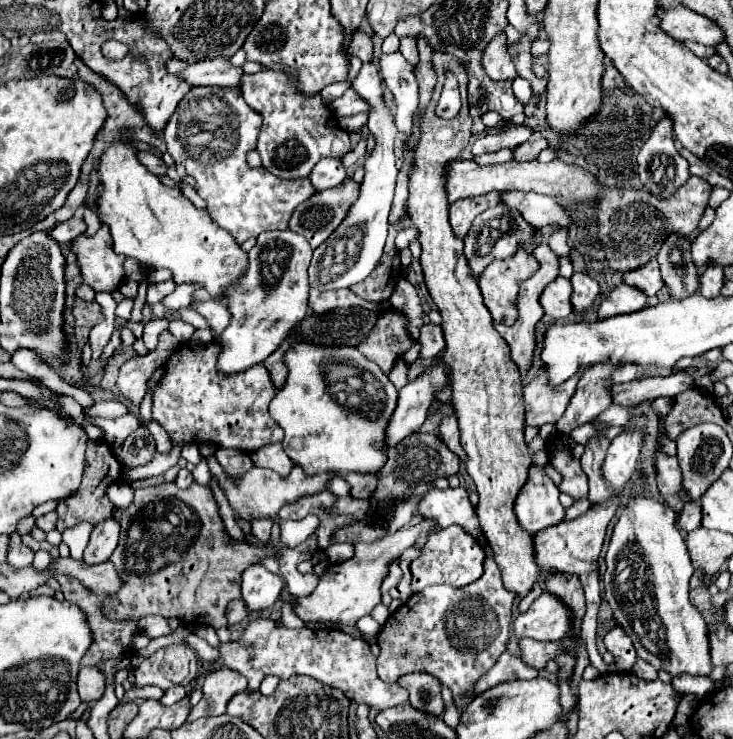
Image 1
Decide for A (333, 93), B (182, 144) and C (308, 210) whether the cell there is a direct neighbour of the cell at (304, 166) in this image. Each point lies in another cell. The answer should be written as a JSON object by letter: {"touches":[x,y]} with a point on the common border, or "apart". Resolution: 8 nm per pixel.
{"A":{"touches":[323,100]},"B":{"touches":[255,112]},"C":"apart"}

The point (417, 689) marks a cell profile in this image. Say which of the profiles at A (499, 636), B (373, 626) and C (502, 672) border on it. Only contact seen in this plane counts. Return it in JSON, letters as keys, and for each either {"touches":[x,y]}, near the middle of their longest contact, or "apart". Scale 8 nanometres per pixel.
{"A":{"touches":[425,672]},"B":"apart","C":"apart"}

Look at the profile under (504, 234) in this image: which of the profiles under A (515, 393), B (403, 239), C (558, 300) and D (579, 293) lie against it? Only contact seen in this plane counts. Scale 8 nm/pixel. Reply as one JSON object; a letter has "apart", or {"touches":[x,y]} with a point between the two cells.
{"A":{"touches":[467,259]},"B":"apart","C":"apart","D":"apart"}

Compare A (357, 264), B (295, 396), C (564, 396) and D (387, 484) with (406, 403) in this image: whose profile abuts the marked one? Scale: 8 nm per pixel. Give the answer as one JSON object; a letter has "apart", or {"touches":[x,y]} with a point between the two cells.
{"A":"apart","B":{"touches":[389,419]},"C":"apart","D":{"touches":[403,439]}}

